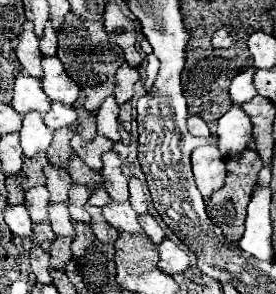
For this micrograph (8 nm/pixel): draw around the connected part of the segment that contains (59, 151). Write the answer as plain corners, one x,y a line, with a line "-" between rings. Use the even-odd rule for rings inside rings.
69,128
55,130
53,142
51,142
49,150
47,150
47,158
51,160
51,164
67,168
67,162
73,156
73,148
69,146
71,138
73,138
73,130
69,130

